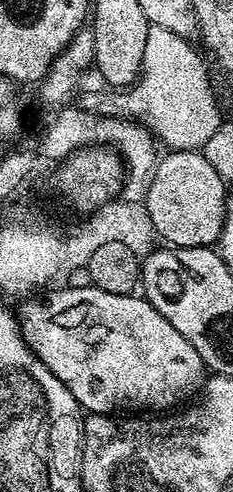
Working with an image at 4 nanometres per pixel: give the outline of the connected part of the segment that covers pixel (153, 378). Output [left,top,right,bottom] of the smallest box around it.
[16,286,196,414]

